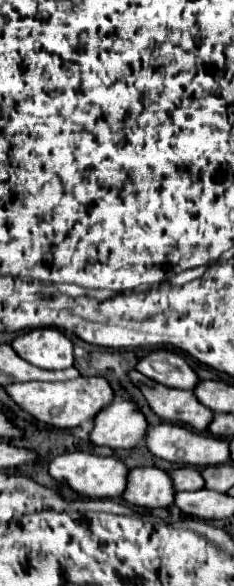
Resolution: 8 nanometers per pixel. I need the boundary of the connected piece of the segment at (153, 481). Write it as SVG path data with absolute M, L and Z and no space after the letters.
M136 467L128 471L126 477L126 489L122 493L122 499L130 505L138 507L148 507L148 509L158 509L158 507L168 507L174 503L174 485L170 483L170 475L162 469L156 467Z

